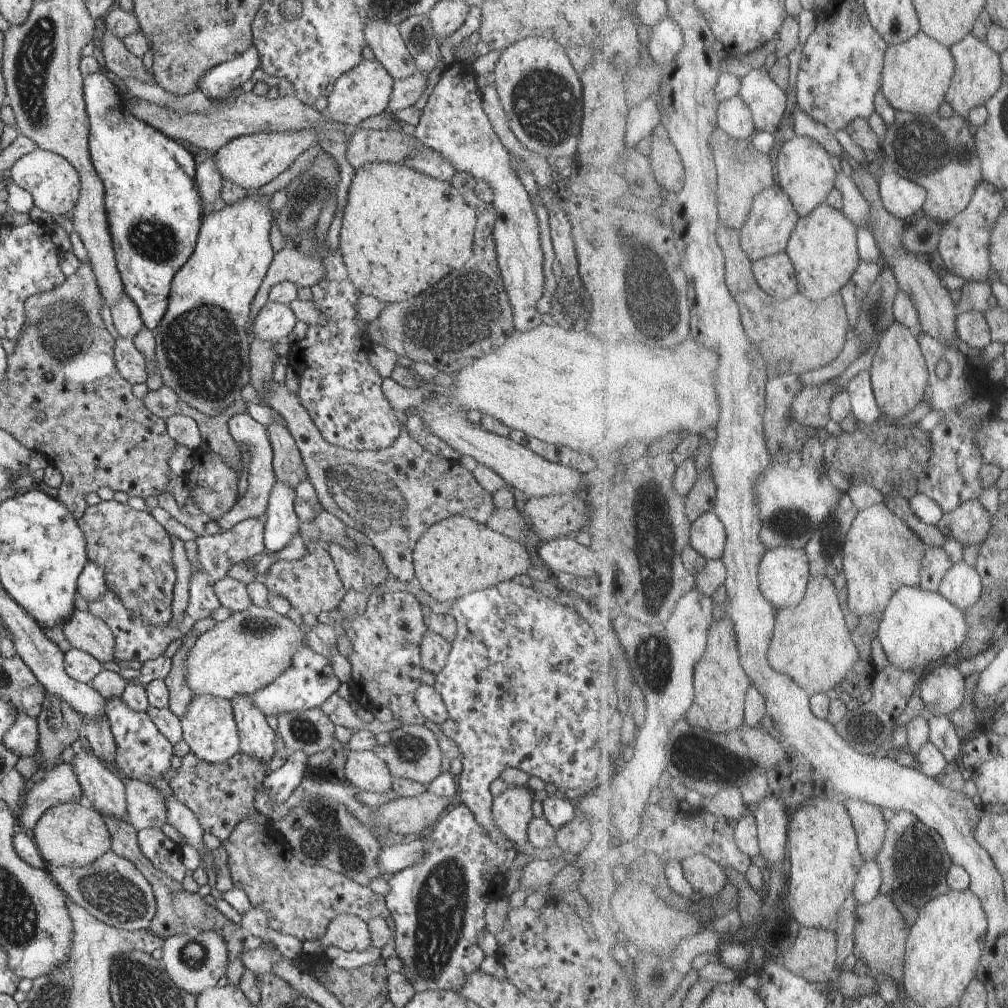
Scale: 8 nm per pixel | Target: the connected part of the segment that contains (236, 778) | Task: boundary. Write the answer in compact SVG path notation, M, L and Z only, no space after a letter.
M238 751L221 763L203 761L192 752L181 758L181 761L182 766L178 769L176 778L168 786L179 802L196 815L204 833L214 834L223 841L246 816L256 813L259 823L269 820L255 807L254 800L255 792L262 786L269 771L261 760Z

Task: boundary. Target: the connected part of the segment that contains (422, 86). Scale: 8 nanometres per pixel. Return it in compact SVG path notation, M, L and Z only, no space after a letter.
M420 71L407 79L395 81L388 110L395 113L397 110L410 108L410 106L416 104L418 98L426 90L428 74Z

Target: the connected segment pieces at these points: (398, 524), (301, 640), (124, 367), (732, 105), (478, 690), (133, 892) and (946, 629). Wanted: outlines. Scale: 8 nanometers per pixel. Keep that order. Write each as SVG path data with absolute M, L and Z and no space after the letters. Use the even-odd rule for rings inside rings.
M391 377L383 379L381 387L384 396L393 406L402 427L394 444L375 451L348 450L322 438L318 427L310 418L309 412L301 405L299 396L297 393L291 392L286 383L270 379L265 382L261 396L267 401L268 406L278 412L288 423L287 429L300 451L309 474L309 480L323 510L340 518L346 526L362 530L384 559L390 578L395 582L406 584L415 577L413 550L423 532L426 532L435 522L447 519L453 514L469 516L486 524L496 508L492 495L477 483L470 471L460 467L457 461L443 459L441 456L427 451L424 447L418 446L405 431L403 424L406 418L416 410L426 397L430 396L430 392L422 388L415 390L404 388Z
M253 604L245 611L232 613L228 620L217 622L212 630L196 639L185 662L187 681L194 695L209 694L229 701L239 694L253 695L276 680L290 666L295 652L306 646L309 646L307 632L302 631L300 625L268 606L260 608Z
M127 338L114 339L115 365L122 378L131 385L144 383L148 378L145 367L145 356Z
M741 94L722 102L720 118L721 128L739 139L754 138L760 131L753 108Z
M513 579L502 581L496 586L485 588L484 590L474 591L455 600L451 609L448 611L457 622L457 633L451 642L451 649L444 665L444 668L435 676L433 687L440 693L446 705L449 718L456 722L458 733L454 737L454 741L460 748L460 760L463 764L461 773L456 777L458 784L457 800L464 803L475 816L475 819L487 830L492 842L501 849L514 848L513 842L497 830L497 826L493 821L491 812L493 803L493 794L490 785L493 780L499 778L500 773L507 767L514 767L524 770L530 776L538 776L538 780L543 780L545 784L554 784L557 788L556 796L567 797L571 801L578 802L585 797L593 797L594 790L598 785L604 783L612 784L618 775L622 766L622 762L618 764L618 758L622 756L622 728L624 728L624 715L618 714L618 702L620 702L620 694L618 694L618 670L614 666L614 654L610 648L610 654L604 654L604 646L590 646L596 642L596 632L591 626L588 626L584 615L576 608L566 605L559 605L554 600L542 596L541 592L534 591L533 587L524 586L513 581ZM586 670L586 692L582 694L582 702L580 702L580 692L574 694L574 678L578 678L576 674L584 674Z
M108 851L92 864L83 867L48 866L47 872L68 898L98 920L127 931L152 928L157 914L157 900L152 885L133 862L115 855L114 851Z
M904 587L891 600L880 624L878 636L887 650L892 665L911 671L950 656L962 648L970 634L969 617L965 609L955 605L941 592L921 587Z

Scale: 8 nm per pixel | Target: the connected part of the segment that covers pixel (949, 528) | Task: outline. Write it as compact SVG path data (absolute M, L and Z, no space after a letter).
M974 499L965 502L958 510L946 513L939 527L949 539L956 539L966 547L974 546L974 544L983 545L990 538L991 531L993 530L994 514L980 500Z

